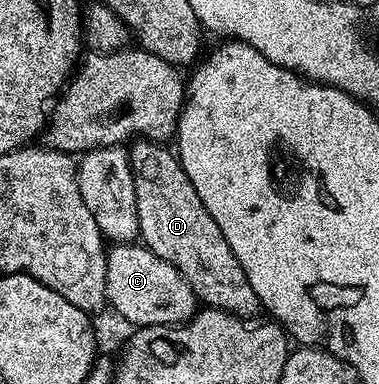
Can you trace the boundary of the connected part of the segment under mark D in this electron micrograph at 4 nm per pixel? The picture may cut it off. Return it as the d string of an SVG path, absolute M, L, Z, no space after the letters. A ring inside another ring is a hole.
M137 140L128 147L129 163L135 180L135 200L139 216L139 238L159 260L167 260L187 280L198 303L214 310L226 310L241 318L253 318L263 307L255 288L247 280L247 272L235 260L231 244L223 240L219 224L207 212L199 192L183 172L181 159L168 150L168 145L148 140Z

